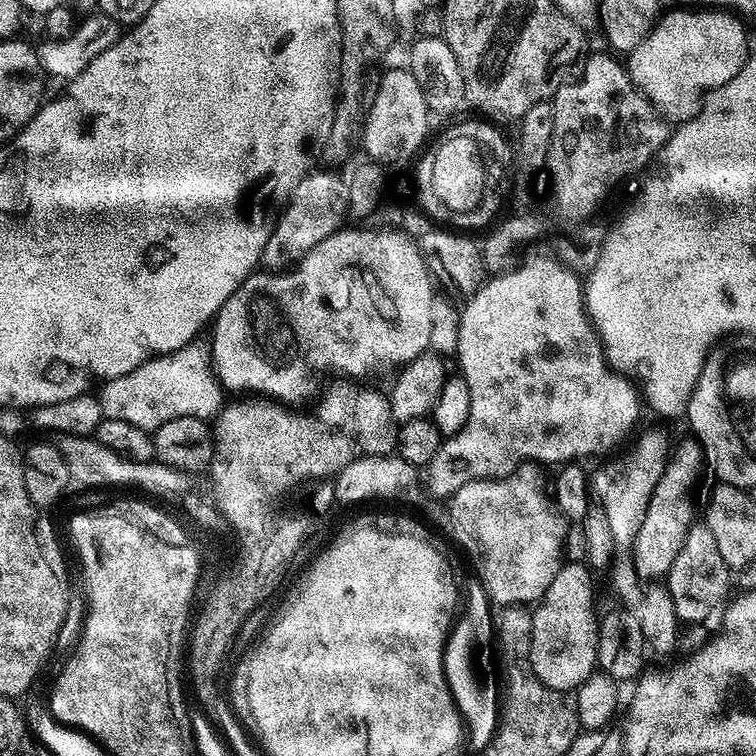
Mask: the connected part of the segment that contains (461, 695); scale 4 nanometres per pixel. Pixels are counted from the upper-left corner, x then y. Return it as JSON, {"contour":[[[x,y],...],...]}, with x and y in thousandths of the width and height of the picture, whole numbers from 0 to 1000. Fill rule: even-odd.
{"contour":[[[628,771],[619,778],[619,800],[615,804],[612,800],[611,813],[602,821],[587,858],[587,890],[598,914],[598,922],[603,925],[603,935],[608,938],[612,956],[616,959],[618,972],[619,968],[624,972],[626,987],[644,991],[651,983],[659,956],[659,894],[657,890],[656,894],[651,890],[651,878],[653,884],[653,810],[649,810],[652,806],[648,803],[639,771]]]}

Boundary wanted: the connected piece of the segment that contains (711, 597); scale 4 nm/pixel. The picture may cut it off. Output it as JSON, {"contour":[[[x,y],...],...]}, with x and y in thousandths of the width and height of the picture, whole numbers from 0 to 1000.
{"contour":[[[917,692],[907,706],[907,717],[902,717],[902,728],[897,728],[897,738],[892,738],[892,749],[886,749],[881,763],[881,776],[897,817],[906,827],[935,821],[935,815],[952,798],[959,798],[958,787],[963,783],[963,772],[966,778],[966,753],[960,743],[955,743],[955,731],[950,728],[944,706],[939,706],[931,692]]]}

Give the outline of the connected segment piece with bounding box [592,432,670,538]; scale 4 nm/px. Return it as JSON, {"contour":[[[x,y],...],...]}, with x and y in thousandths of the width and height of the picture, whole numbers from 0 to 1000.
{"contour":[[[857,571],[833,595],[804,610],[787,624],[783,632],[787,660],[798,669],[810,706],[816,712],[824,706],[837,709],[848,696],[848,685],[853,683],[865,643],[874,635],[885,601],[886,589],[880,579],[868,571]]]}

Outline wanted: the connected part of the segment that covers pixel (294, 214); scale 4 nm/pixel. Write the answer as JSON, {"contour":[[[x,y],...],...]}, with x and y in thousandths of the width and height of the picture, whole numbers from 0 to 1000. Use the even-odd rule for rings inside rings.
{"contour":[[[414,225],[402,233],[386,254],[381,269],[376,271],[370,290],[365,294],[365,303],[357,310],[357,320],[352,320],[347,340],[348,348],[356,356],[376,357],[390,351],[398,339],[421,325],[421,320],[451,306],[452,298],[462,290],[460,274],[464,267],[460,238],[444,228],[423,226]]]}

